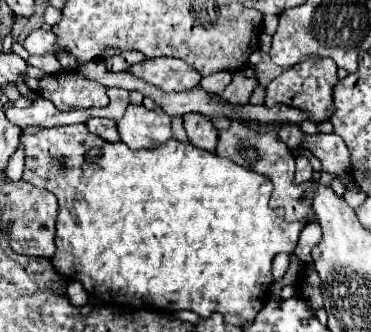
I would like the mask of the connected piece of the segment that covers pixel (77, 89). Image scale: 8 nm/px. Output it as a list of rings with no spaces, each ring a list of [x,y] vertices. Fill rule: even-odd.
[[[74,71],[44,75],[42,79],[28,79],[26,85],[30,91],[52,101],[60,113],[68,109],[92,109],[108,105],[106,87],[84,79]]]

